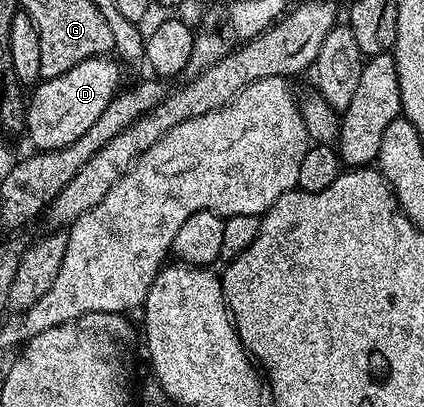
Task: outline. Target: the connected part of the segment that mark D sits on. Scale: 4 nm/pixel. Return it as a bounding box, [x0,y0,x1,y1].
[25,55,124,152]

